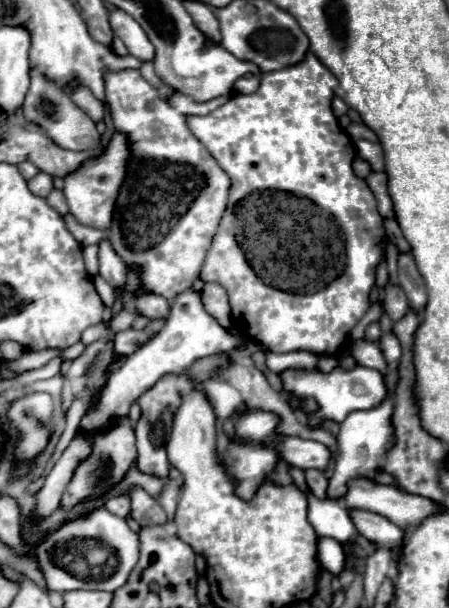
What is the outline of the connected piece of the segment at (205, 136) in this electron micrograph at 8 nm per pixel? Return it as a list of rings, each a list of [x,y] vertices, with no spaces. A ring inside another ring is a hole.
[[[307,52],[307,58],[303,58],[303,62],[297,62],[295,66],[287,66],[283,70],[273,70],[273,72],[261,74],[261,86],[257,92],[253,92],[253,94],[233,92],[231,98],[227,100],[227,104],[219,106],[217,110],[209,112],[207,116],[189,116],[189,120],[187,120],[195,138],[211,152],[211,156],[217,160],[217,164],[223,168],[223,172],[231,178],[229,206],[223,214],[219,232],[215,234],[213,244],[207,252],[205,262],[203,262],[201,280],[215,282],[227,290],[233,326],[239,328],[239,332],[243,332],[247,338],[269,346],[271,352],[309,350],[313,354],[323,354],[323,352],[337,354],[339,348],[347,342],[349,330],[369,310],[369,292],[375,284],[375,266],[383,258],[383,224],[381,224],[381,216],[377,212],[375,196],[369,190],[369,186],[365,184],[365,180],[359,180],[353,176],[351,162],[355,158],[355,146],[353,146],[351,138],[345,132],[341,132],[337,118],[333,116],[333,110],[331,110],[331,98],[333,98],[335,86],[337,86],[337,78],[315,58],[315,54]]]

